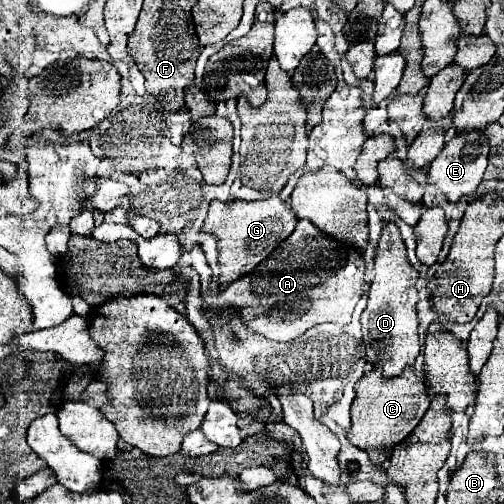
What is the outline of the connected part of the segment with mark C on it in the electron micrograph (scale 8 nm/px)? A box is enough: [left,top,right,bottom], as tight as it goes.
[349,365,431,465]

